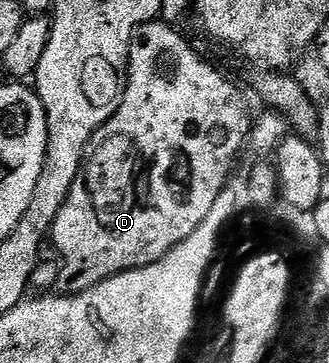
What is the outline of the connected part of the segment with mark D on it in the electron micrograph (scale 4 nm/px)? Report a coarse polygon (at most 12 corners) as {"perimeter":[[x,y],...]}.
{"perimeter":[[157,19],[50,243],[80,293],[194,235],[252,132]]}

